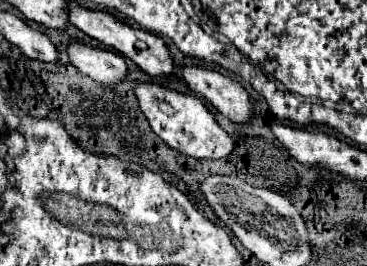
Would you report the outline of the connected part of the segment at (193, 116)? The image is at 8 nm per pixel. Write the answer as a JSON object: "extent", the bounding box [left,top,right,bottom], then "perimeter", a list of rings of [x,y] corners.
{"extent":[135,83,235,159],"perimeter":[[[135,83],[135,93],[139,99],[139,107],[145,113],[151,129],[171,149],[195,159],[225,159],[231,155],[235,147],[233,139],[219,127],[219,123],[203,105],[203,101],[195,95],[189,97],[153,83]]]}

